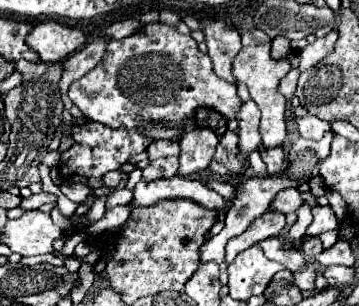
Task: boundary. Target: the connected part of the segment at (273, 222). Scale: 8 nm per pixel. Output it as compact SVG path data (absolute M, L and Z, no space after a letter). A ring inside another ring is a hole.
M265 212L265 214L261 214L259 218L255 218L251 222L251 226L243 234L239 234L239 236L235 236L235 238L231 238L227 242L227 248L225 248L227 250L227 256L225 256L227 264L231 264L235 260L235 256L239 252L243 252L245 248L253 246L261 238L277 236L283 228L285 228L285 214L281 214L281 212Z

